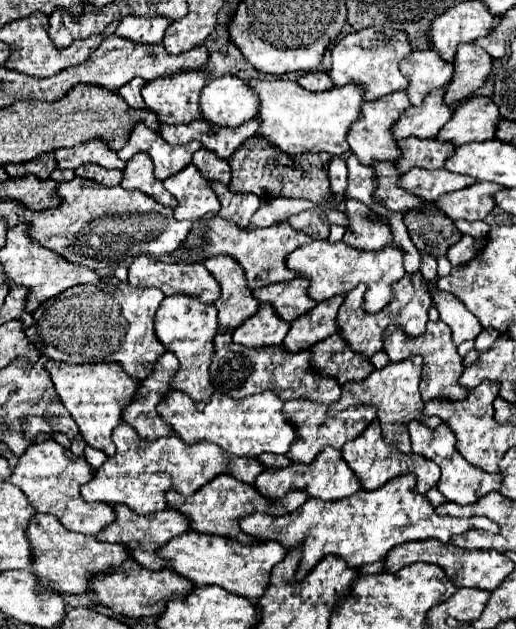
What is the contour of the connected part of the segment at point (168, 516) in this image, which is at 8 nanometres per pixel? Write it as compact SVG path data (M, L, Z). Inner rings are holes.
M114 504L114 510L116 510L116 520L108 528L104 528L96 538L104 540L104 542L126 544L132 550L132 558L140 566L144 566L148 570L162 570L162 568L166 568L168 560L160 558L158 550L168 540L172 540L174 536L180 536L180 534L184 534L184 532L190 530L190 520L182 512L172 510L172 508L166 508L162 512L154 512L154 514L146 514L146 516L138 516L130 508L124 508L124 504Z

